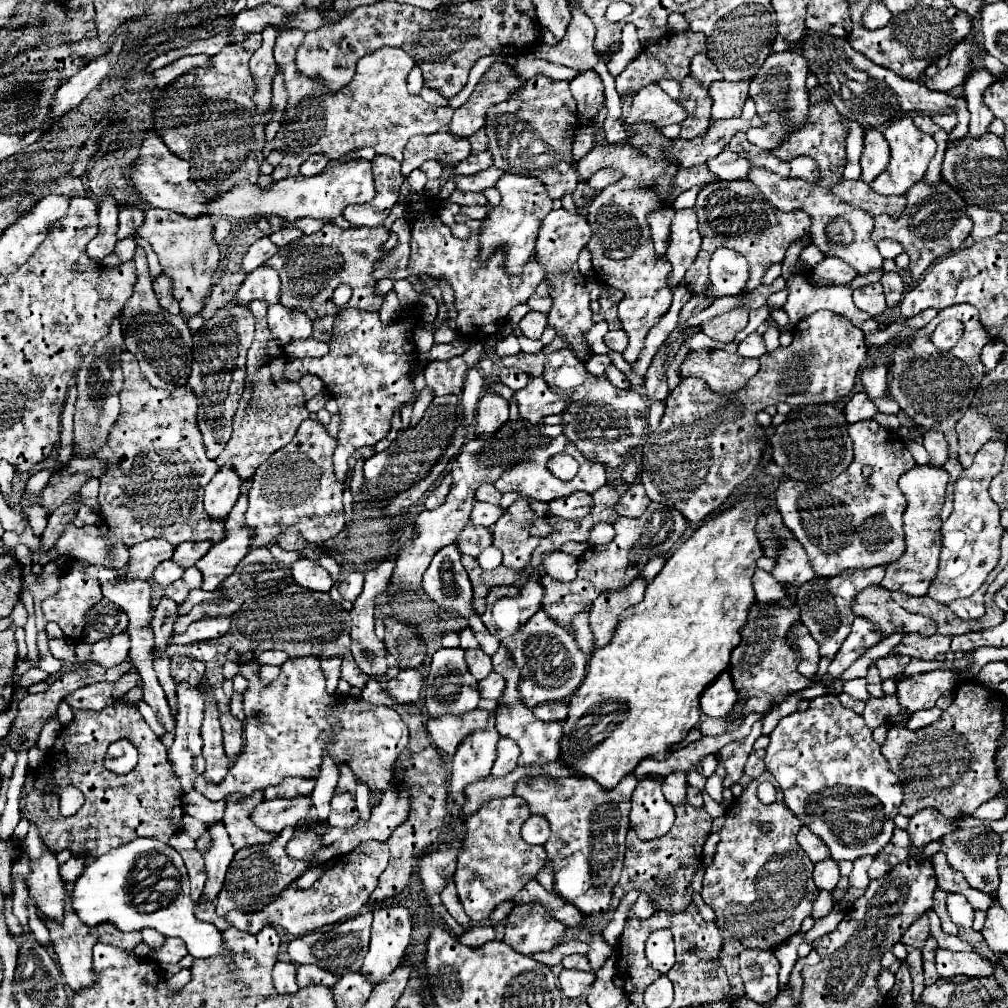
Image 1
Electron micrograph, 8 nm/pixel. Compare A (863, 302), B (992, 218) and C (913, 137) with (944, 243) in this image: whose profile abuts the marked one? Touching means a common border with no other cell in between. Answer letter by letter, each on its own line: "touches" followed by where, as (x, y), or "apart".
A: apart
B: touches (971, 219)
C: touches (912, 184)

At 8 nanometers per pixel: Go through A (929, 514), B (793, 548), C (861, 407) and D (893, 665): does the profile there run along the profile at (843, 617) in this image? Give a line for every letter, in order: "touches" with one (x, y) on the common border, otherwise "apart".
A: touches (884, 575)
B: touches (806, 582)
C: apart
D: apart

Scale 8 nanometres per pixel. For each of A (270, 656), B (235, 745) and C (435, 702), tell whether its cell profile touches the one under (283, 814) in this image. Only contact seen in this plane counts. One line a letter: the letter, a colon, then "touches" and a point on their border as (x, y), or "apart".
A: apart
B: apart
C: apart

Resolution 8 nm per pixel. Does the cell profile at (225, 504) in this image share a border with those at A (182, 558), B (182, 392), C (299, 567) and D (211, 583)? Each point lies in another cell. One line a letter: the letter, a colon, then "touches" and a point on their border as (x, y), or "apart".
A: apart
B: touches (203, 503)
C: apart
D: touches (231, 508)

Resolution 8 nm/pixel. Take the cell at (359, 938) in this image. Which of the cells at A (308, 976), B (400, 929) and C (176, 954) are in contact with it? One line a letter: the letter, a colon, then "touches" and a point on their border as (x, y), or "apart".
A: touches (320, 967)
B: touches (366, 953)
C: apart

